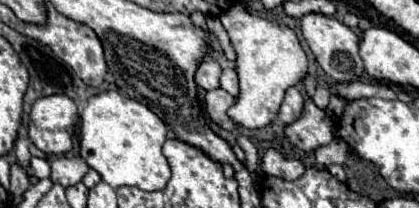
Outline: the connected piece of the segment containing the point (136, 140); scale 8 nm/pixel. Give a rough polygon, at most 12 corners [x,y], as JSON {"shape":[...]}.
{"shape":[[119,91],[81,111],[81,157],[113,189],[159,191],[165,123]]}

